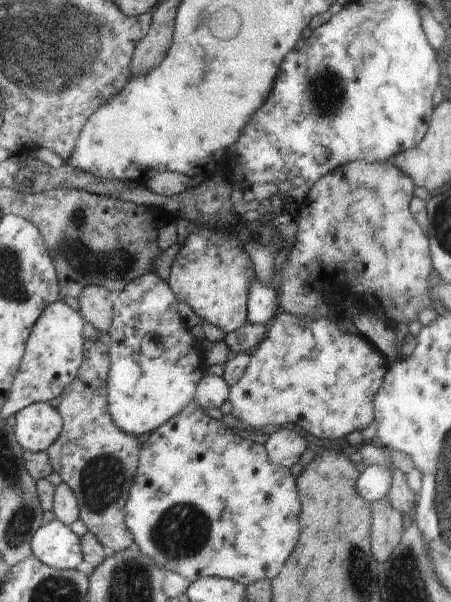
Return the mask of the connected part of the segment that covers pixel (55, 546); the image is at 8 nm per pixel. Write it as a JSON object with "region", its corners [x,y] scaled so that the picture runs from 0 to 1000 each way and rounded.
{"region":[[[126,862],[95,870],[71,894],[73,922],[122,945],[169,945],[184,932],[184,900]]]}

